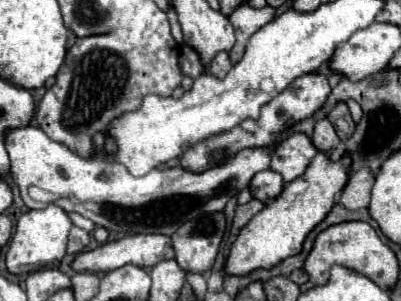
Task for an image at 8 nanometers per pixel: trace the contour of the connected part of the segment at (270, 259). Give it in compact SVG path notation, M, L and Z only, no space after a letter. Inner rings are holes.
M318 153L306 167L304 175L288 183L276 199L266 203L266 207L242 227L242 231L238 233L236 241L230 247L224 273L244 277L256 269L272 269L280 265L284 259L298 255L308 233L336 205L340 197L338 193L342 193L342 189L348 183L350 165L352 165L350 155L342 155L338 161L334 161L326 153Z

